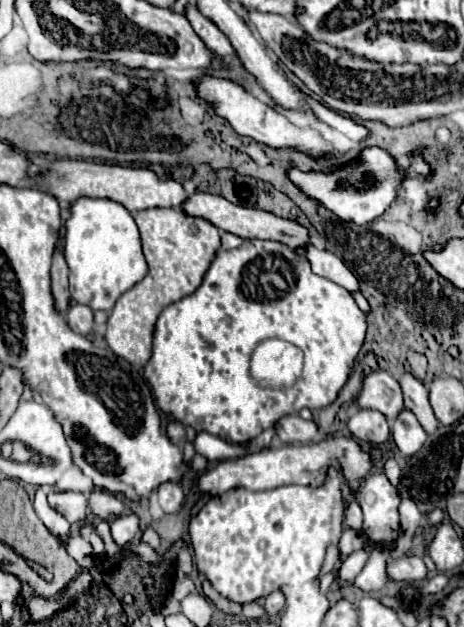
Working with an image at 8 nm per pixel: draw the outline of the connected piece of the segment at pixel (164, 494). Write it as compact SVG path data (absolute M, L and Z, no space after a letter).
M165 482L159 486L157 490L157 500L161 504L161 508L165 510L165 514L175 514L181 510L181 504L185 500L183 488L181 484L173 484L173 482Z

